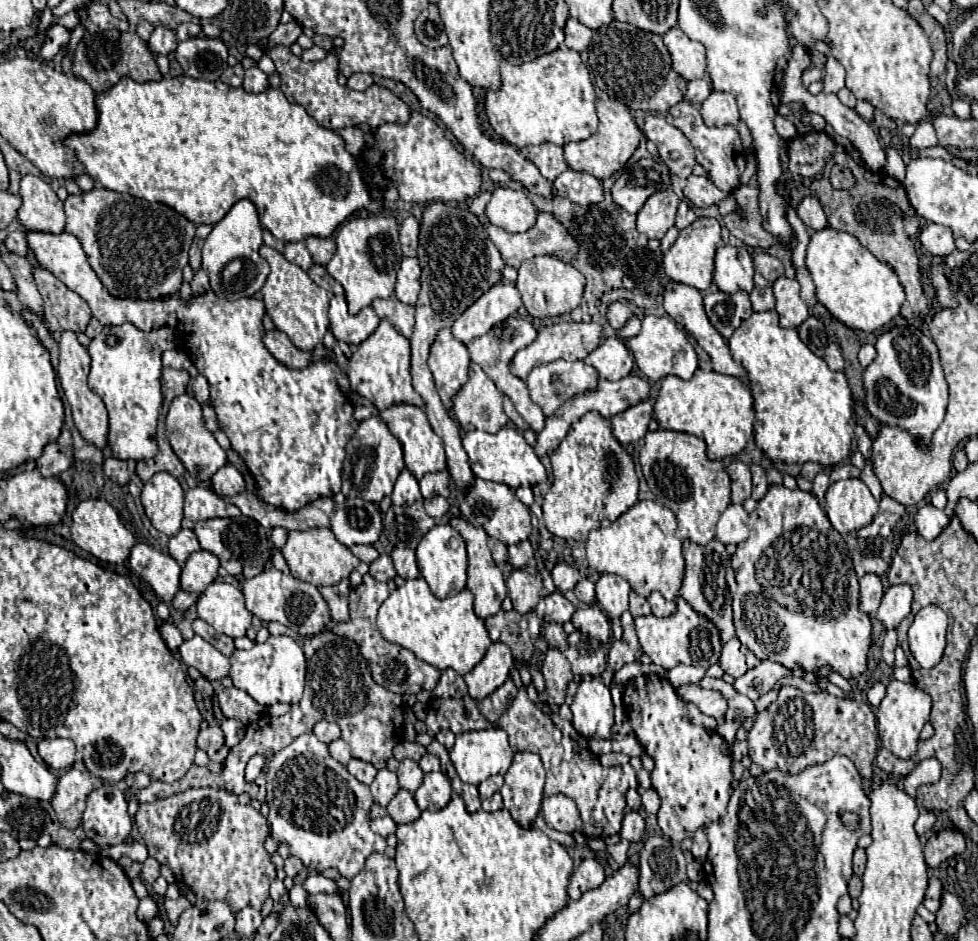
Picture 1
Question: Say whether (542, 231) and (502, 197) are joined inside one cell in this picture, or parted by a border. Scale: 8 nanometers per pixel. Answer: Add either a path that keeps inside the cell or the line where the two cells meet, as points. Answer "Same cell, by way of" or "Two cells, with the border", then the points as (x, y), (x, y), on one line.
Two cells, with the border (485, 220), (488, 220), (495, 226), (499, 226), (499, 228), (503, 228), (507, 232), (523, 233), (530, 230), (536, 224), (538, 211)

